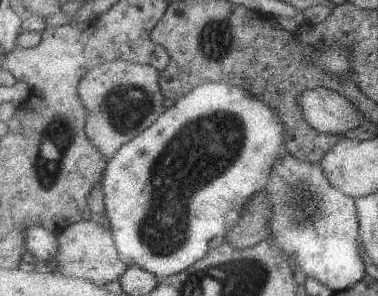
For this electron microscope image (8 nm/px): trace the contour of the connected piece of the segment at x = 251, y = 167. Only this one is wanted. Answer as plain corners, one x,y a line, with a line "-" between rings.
208,83
187,93
186,97
180,98
177,102
171,103
164,115
150,129
132,139
130,143
126,143
124,147
120,147
120,151
112,157
105,170
102,182
107,209
105,222
115,236
122,259
128,264
139,265
159,278
172,277
172,275
178,275
182,271
190,269
194,263
204,259
210,250
214,251
214,249
228,244
228,239
226,239
228,229
240,219
240,209
252,195
256,197
256,193
262,192
262,187
268,183
270,171
274,169
278,159
288,155
288,152
286,125
282,123
282,117
278,115
278,111
272,111
266,103
262,103
260,99
254,99
252,93
244,91
240,87
232,87
226,83

